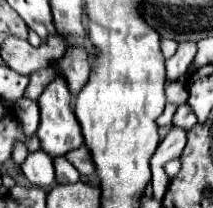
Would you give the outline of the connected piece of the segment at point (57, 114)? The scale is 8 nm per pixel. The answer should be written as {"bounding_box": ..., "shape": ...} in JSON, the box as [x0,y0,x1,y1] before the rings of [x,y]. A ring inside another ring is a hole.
{"bounding_box":[37,73,83,157],"shape":[[[63,73],[45,87],[37,103],[41,109],[41,123],[37,137],[41,137],[41,149],[51,157],[61,157],[71,149],[83,145],[83,133],[71,107],[73,95],[67,87]]]}

